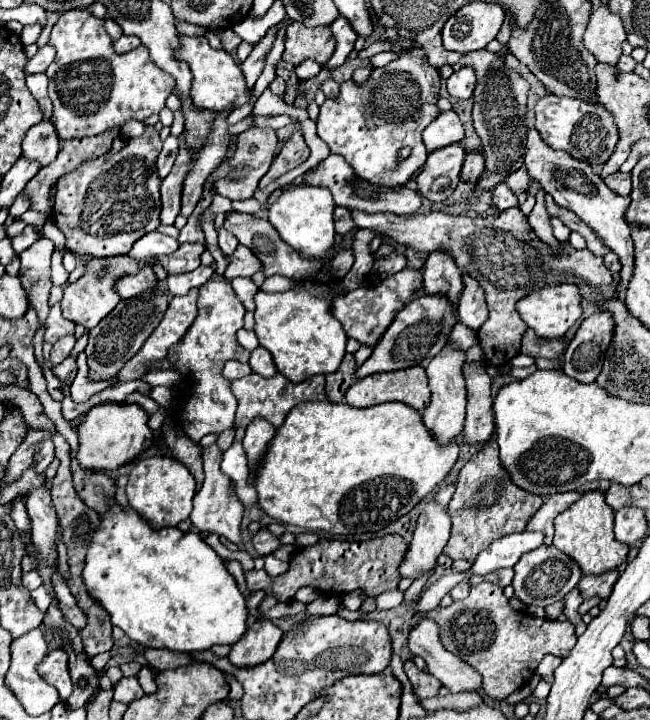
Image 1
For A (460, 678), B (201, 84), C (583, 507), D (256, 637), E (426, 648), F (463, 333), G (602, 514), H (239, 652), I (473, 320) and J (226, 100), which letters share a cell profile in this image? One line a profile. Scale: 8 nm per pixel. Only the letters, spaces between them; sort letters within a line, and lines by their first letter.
A E
B J
C G
D H
F
I

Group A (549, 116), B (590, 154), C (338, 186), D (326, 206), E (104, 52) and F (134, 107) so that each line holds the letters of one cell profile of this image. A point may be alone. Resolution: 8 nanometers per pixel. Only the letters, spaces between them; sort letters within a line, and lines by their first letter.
A B
C
D
E F

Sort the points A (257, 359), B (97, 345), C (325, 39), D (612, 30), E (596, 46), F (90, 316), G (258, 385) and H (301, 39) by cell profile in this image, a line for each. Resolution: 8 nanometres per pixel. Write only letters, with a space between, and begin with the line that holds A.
A
B
C H
D E
F
G

